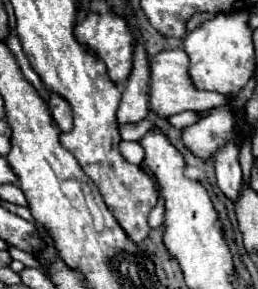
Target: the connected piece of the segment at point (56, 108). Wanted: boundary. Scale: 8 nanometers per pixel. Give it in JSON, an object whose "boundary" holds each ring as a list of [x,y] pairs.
{"boundary":[[[51,95],[47,103],[49,103],[49,109],[51,109],[51,115],[53,115],[53,119],[55,119],[57,129],[59,129],[61,133],[71,131],[71,127],[73,127],[73,117],[71,117],[71,109],[69,109],[67,101],[65,101],[63,97],[59,97],[59,95]]]}

